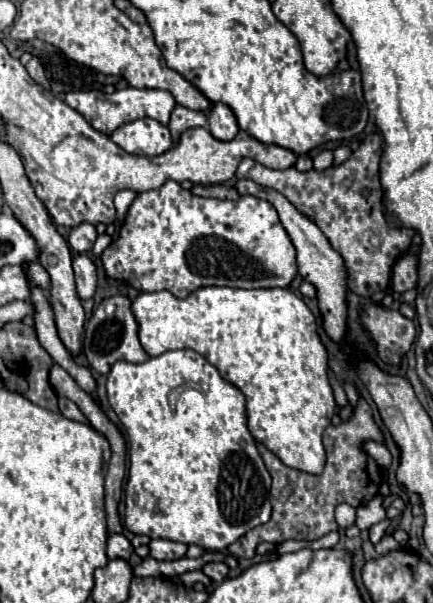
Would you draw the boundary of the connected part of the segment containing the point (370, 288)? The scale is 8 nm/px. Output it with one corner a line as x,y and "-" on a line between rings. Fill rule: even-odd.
371,135
361,141
343,165
329,167
325,171
311,169
301,173
295,167
275,171
253,159
243,159
237,167
237,179
253,179
263,187
279,191
295,205
299,213
309,217
323,231
331,247
343,257
349,291
361,297
371,297
377,291
389,289
391,267
409,249
415,235
413,229
391,229
385,223
379,183
381,151
381,137

